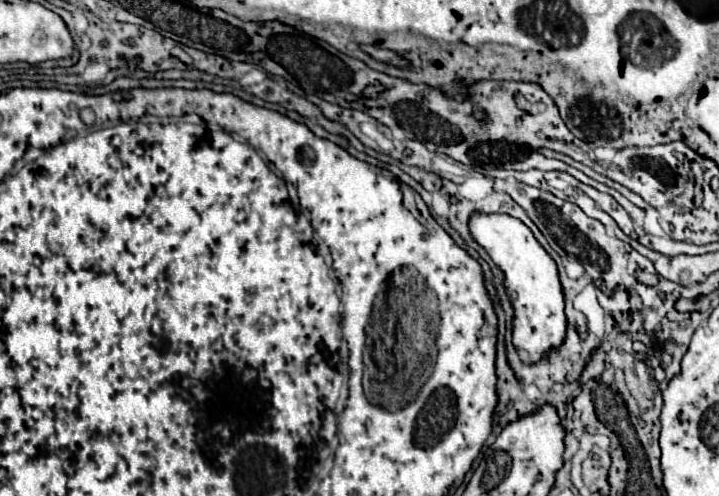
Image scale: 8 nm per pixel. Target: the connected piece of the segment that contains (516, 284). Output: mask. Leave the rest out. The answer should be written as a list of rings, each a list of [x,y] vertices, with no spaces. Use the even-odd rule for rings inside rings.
[[[476,213],[470,217],[470,231],[472,237],[486,247],[492,261],[504,271],[504,285],[514,307],[514,345],[526,349],[530,361],[538,361],[550,347],[564,341],[566,331],[564,295],[554,259],[544,251],[530,229],[510,215]]]

